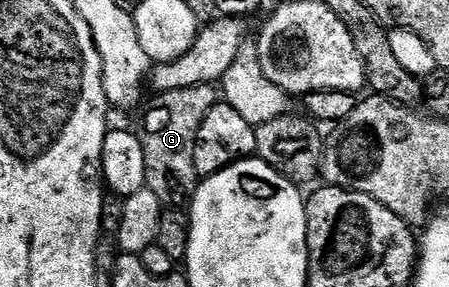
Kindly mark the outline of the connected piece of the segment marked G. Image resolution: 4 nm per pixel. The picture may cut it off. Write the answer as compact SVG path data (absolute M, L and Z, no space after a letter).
M199 85L166 91L153 98L152 106L144 113L144 130L138 133L146 171L144 184L158 195L161 206L184 207L196 194L198 184L194 167L198 127L202 127L202 119L206 119L210 107L218 104L218 93L212 85Z

